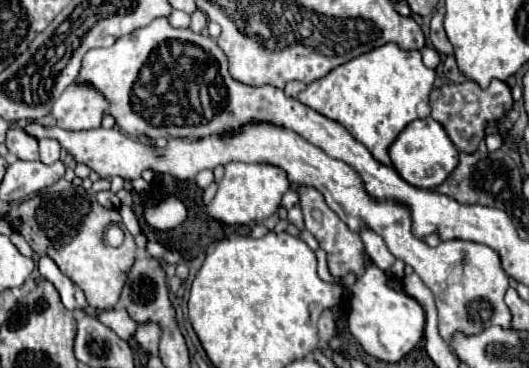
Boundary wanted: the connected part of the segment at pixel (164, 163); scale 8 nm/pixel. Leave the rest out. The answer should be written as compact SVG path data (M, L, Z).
M36 121L24 125L24 131L34 139L56 139L78 163L86 163L100 177L108 179L120 175L126 181L140 177L144 169L154 173L168 173L176 179L194 179L202 169L214 169L218 165L226 165L232 161L244 163L268 163L286 171L288 179L300 185L316 187L328 207L336 211L336 215L348 225L350 231L360 233L362 227L370 227L378 233L388 245L390 253L396 259L404 259L420 279L434 291L438 303L438 323L442 339L450 339L454 331L464 331L468 335L480 333L490 325L510 327L508 323L508 307L504 303L504 293L508 289L508 275L500 265L500 255L480 243L452 239L442 241L442 245L430 247L424 239L418 239L412 233L412 215L410 207L398 201L378 201L368 195L360 175L346 165L344 161L328 157L320 147L308 143L298 133L272 125L272 123L246 123L238 127L238 131L230 131L226 135L208 135L196 141L186 139L170 139L166 147L156 147L152 143L134 141L120 129L92 129L92 131L66 131L60 127L40 125Z

